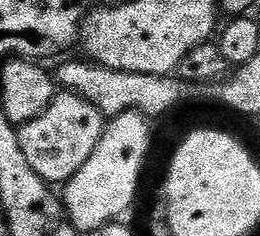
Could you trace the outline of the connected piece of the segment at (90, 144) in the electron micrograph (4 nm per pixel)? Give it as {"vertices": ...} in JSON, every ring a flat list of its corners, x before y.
{"vertices":[[65,89,53,98,43,113,39,113,39,117,17,127,19,149,23,149,23,157,27,157,31,169,35,169,46,183,64,185,83,169,83,165,87,165,87,157,95,153,95,145,99,145,103,137,106,122,106,115,91,101,72,89]]}

